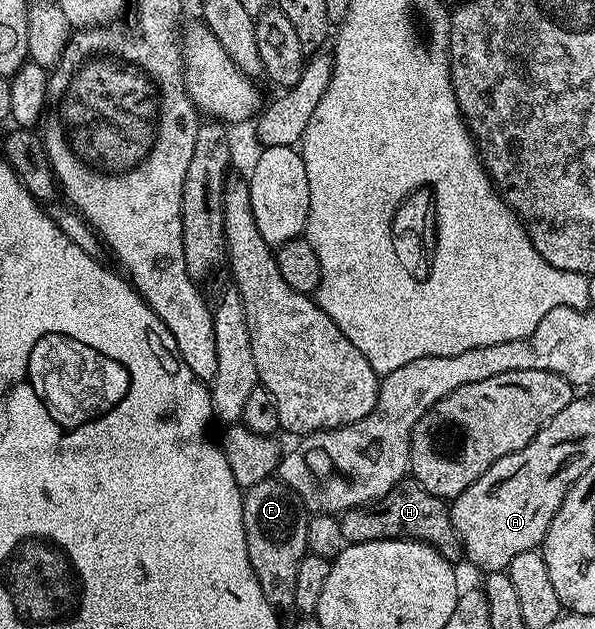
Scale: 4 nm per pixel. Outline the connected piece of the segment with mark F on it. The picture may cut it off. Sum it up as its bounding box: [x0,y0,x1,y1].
[243,476,309,612]

